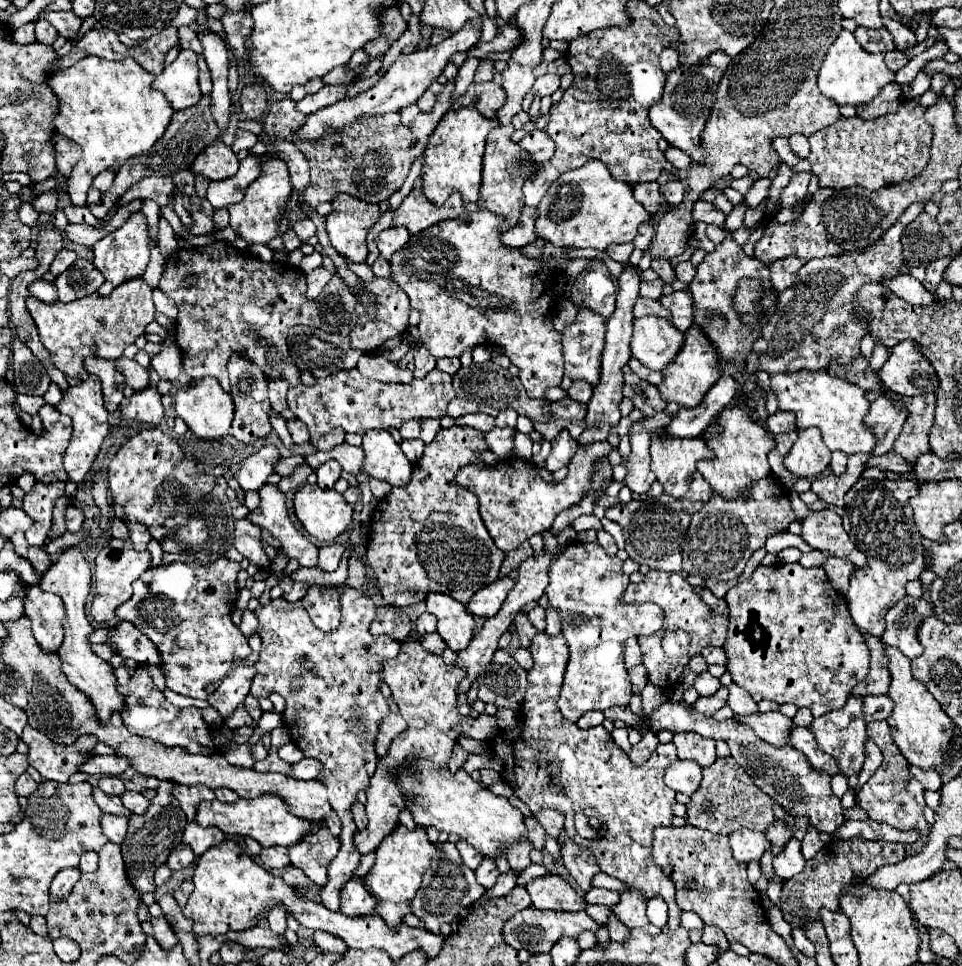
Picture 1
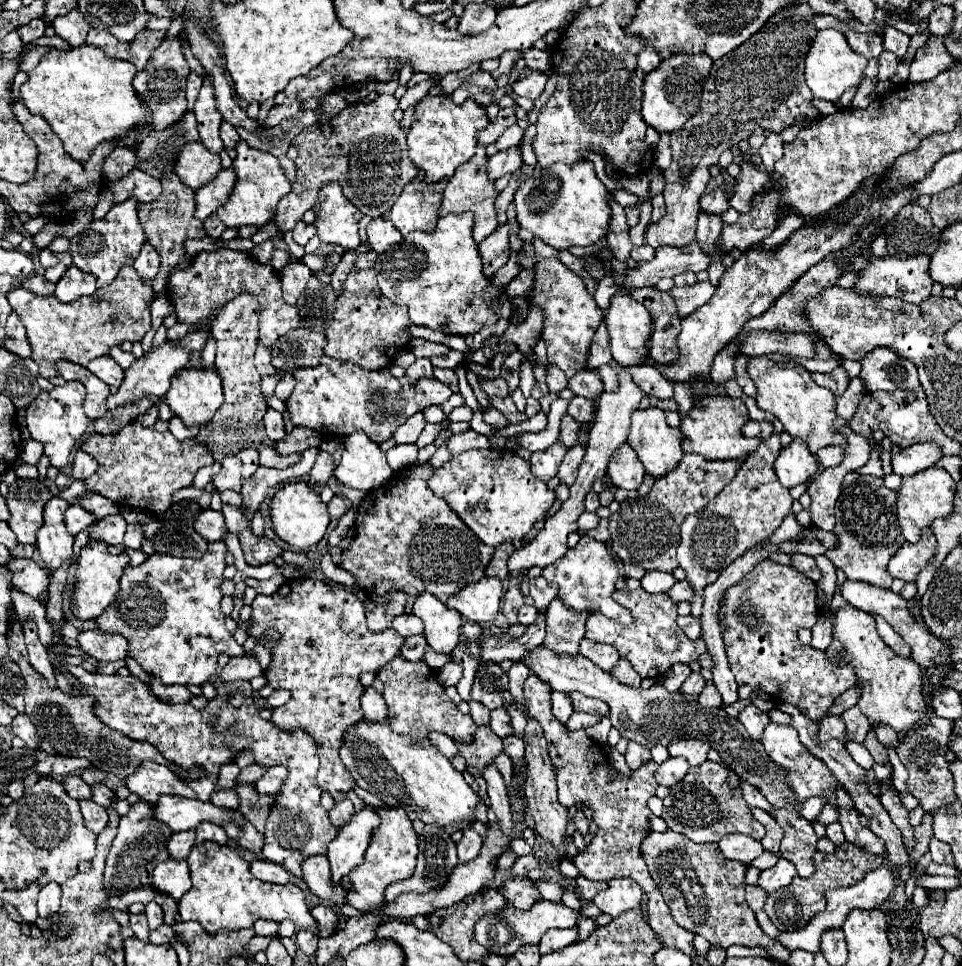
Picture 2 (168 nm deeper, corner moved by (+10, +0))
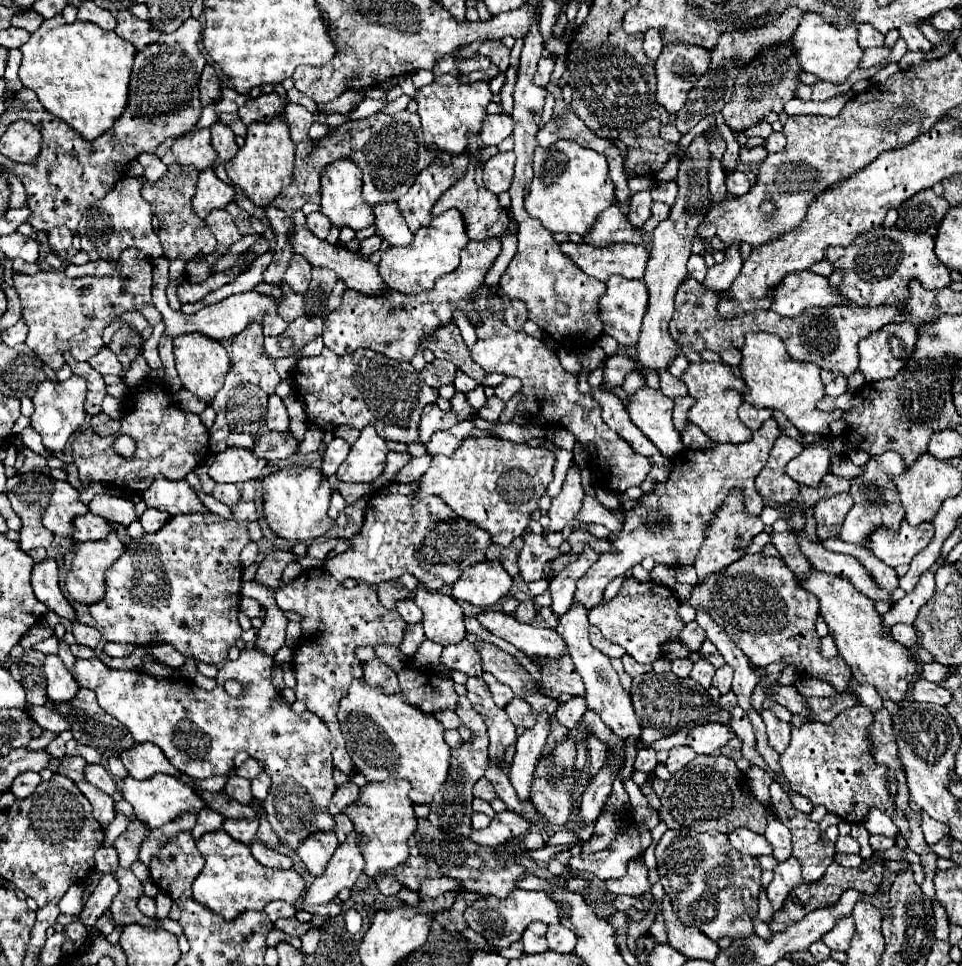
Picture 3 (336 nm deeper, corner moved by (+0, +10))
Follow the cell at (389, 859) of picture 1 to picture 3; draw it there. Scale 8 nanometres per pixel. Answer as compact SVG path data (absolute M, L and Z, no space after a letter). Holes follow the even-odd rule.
M385 779L385 781L373 781L361 787L359 797L343 809L343 813L353 821L355 833L361 835L359 849L365 859L365 875L377 877L395 865L407 861L407 837L415 833L415 813L413 803L409 799L409 781L407 779Z

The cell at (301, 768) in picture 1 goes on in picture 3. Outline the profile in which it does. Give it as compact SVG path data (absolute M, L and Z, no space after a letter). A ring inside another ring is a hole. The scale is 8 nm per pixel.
M261 771L261 773L251 781L251 793L253 793L253 799L263 801L263 799L267 797L269 785L271 785L271 779L267 777L267 773L263 773L263 771Z

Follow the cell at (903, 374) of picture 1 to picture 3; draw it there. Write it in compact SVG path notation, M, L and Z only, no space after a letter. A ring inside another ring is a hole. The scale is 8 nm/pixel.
M911 321L891 323L859 343L859 371L867 381L891 379L909 361L917 341Z

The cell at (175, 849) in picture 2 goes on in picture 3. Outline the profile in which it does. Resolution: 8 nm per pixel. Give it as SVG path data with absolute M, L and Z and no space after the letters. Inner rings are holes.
M205 807L205 809L199 811L199 819L197 819L197 825L193 827L191 835L193 835L195 839L199 839L203 833L209 833L209 831L217 831L217 829L221 829L223 821L225 821L225 817L223 817L221 813L217 813L217 811Z

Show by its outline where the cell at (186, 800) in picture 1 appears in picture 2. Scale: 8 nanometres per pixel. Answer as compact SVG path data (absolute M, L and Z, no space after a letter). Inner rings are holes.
M144 761L137 769L137 773L127 777L127 787L129 791L137 793L141 799L157 803L161 795L177 795L177 797L187 797L187 799L197 799L195 791L181 781L173 771L167 767L161 767L153 761Z

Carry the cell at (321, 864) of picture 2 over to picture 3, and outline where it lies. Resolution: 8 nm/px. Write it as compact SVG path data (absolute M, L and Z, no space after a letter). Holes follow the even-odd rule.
M325 831L325 833L313 833L311 837L303 839L297 855L301 857L301 861L307 865L307 869L311 871L311 875L319 877L319 873L323 873L327 861L331 859L331 855L337 849L337 835L333 831Z

